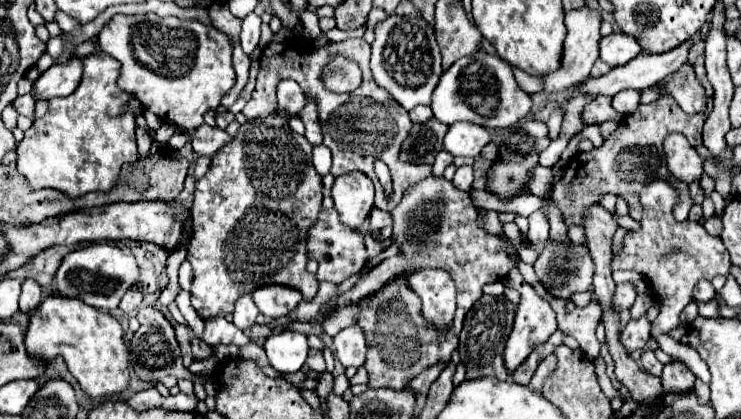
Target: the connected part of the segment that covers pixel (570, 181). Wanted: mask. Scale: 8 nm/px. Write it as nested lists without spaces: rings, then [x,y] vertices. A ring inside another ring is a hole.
[[[659,98],[651,104],[639,106],[633,114],[623,116],[619,128],[603,142],[603,146],[591,152],[579,152],[567,164],[565,176],[553,186],[551,198],[555,206],[569,218],[569,202],[591,206],[599,202],[601,194],[621,196],[629,206],[629,216],[641,218],[639,192],[647,182],[657,178],[669,178],[665,158],[663,158],[663,138],[671,132],[681,132],[691,144],[701,144],[701,130],[707,114],[685,114],[673,98]]]

